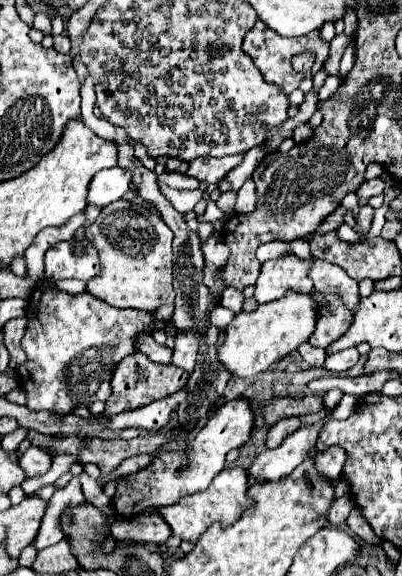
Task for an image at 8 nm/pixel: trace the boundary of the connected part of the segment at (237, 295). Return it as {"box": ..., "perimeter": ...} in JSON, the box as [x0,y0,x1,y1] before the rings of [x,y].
{"box":[220,287,244,313],"perimeter":[[[230,287],[230,289],[226,289],[226,293],[222,293],[220,305],[224,305],[226,309],[230,309],[230,311],[234,311],[234,313],[240,313],[240,311],[242,311],[242,301],[244,301],[242,291]]]}

